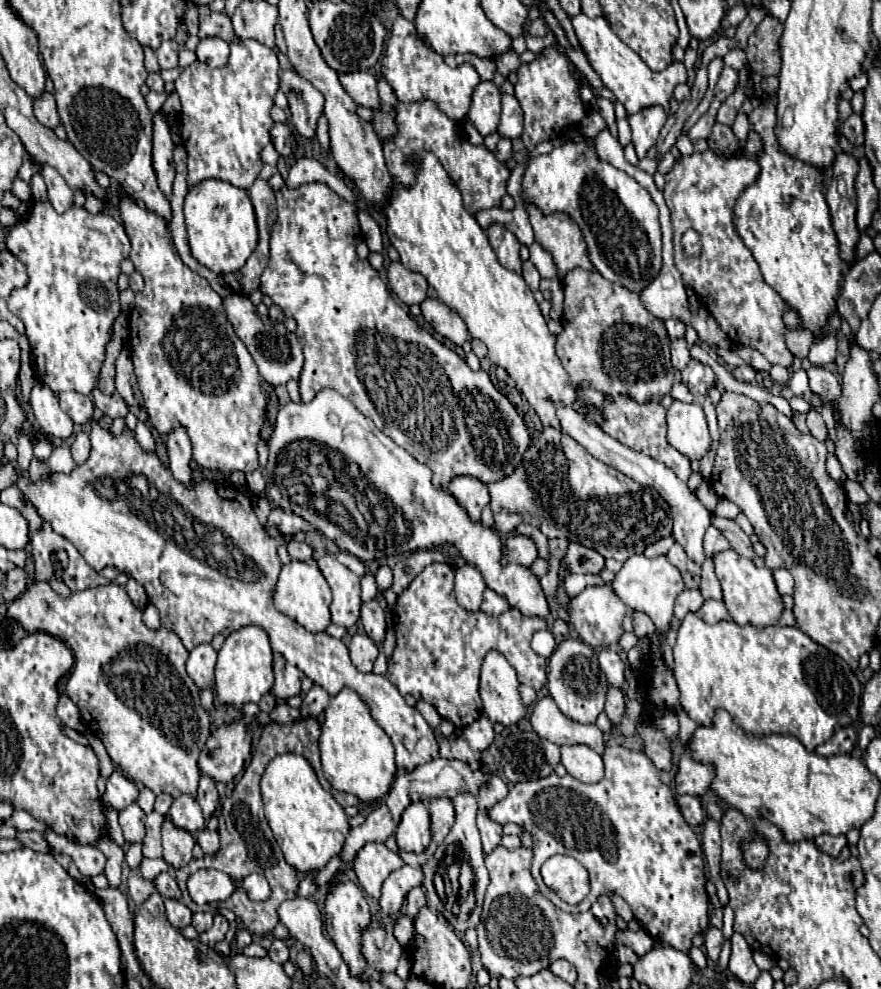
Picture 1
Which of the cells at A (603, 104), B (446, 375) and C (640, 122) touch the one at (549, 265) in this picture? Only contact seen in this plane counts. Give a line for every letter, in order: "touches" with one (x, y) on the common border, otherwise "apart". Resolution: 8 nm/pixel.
A: apart
B: apart
C: apart

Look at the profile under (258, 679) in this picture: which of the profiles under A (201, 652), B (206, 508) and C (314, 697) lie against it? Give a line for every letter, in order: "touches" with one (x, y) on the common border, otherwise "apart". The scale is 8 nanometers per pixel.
A: touches (213, 670)
B: touches (262, 628)
C: apart

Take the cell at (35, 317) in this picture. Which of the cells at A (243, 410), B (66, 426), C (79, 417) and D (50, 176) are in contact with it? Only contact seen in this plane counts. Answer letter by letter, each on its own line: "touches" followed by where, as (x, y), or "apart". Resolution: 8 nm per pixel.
A: touches (126, 234)
B: touches (48, 386)
C: touches (76, 392)
D: touches (56, 210)

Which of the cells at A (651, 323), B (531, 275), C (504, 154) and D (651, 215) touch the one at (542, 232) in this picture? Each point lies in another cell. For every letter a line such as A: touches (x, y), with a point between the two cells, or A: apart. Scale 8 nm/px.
A: touches (577, 267)
B: apart
C: apart
D: touches (573, 221)

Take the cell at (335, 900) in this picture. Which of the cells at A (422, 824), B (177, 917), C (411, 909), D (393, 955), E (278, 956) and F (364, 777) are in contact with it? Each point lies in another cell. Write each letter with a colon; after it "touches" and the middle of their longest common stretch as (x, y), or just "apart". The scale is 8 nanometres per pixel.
A: apart
B: apart
C: apart
D: touches (359, 943)
E: apart
F: apart

